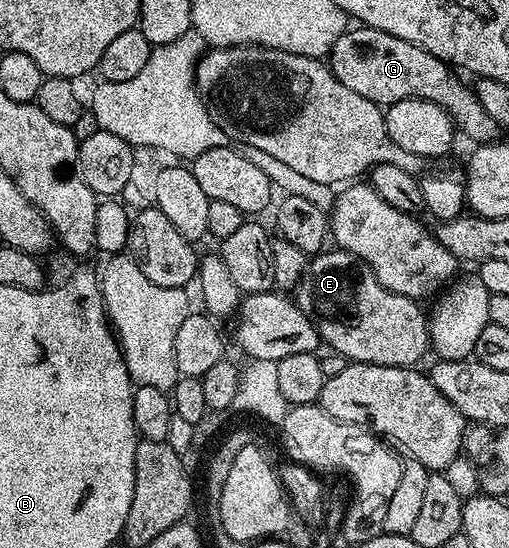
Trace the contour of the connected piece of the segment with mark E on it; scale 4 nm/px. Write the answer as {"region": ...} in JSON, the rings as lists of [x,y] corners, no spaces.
{"region":[[[328,248],[323,252],[315,255],[309,261],[306,272],[300,277],[300,283],[296,285],[294,291],[294,301],[296,307],[301,310],[314,324],[314,328],[320,333],[320,341],[329,351],[342,355],[348,362],[365,362],[366,364],[382,364],[383,366],[411,366],[417,365],[416,361],[423,356],[424,353],[428,354],[430,350],[429,335],[428,335],[428,321],[425,311],[420,311],[421,303],[414,298],[407,298],[398,292],[390,292],[390,288],[386,288],[383,284],[376,279],[372,269],[369,266],[355,258],[350,252],[341,250],[339,248]]]}

